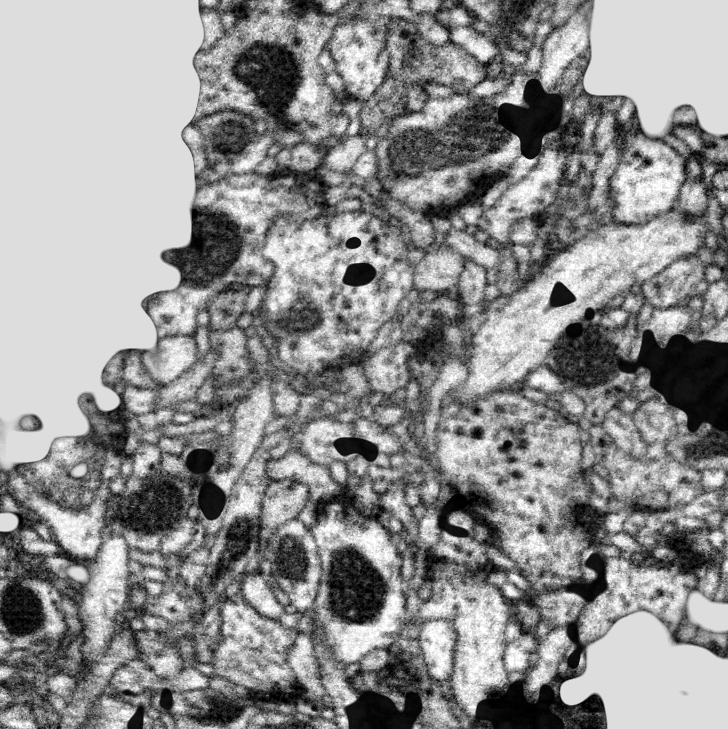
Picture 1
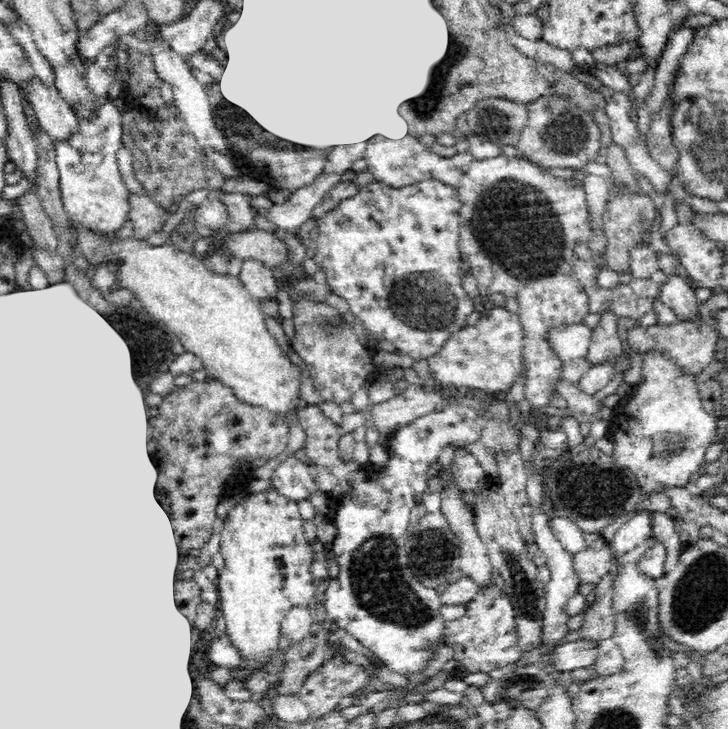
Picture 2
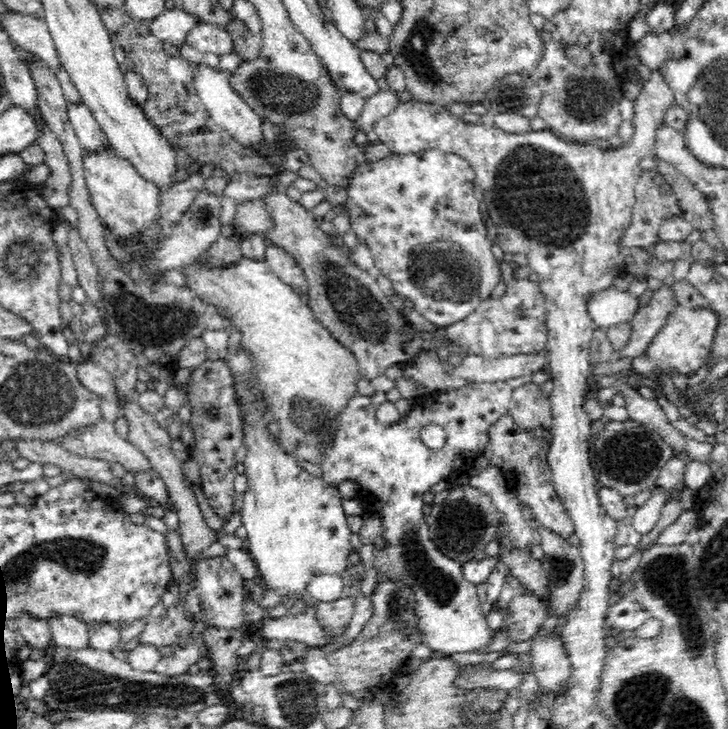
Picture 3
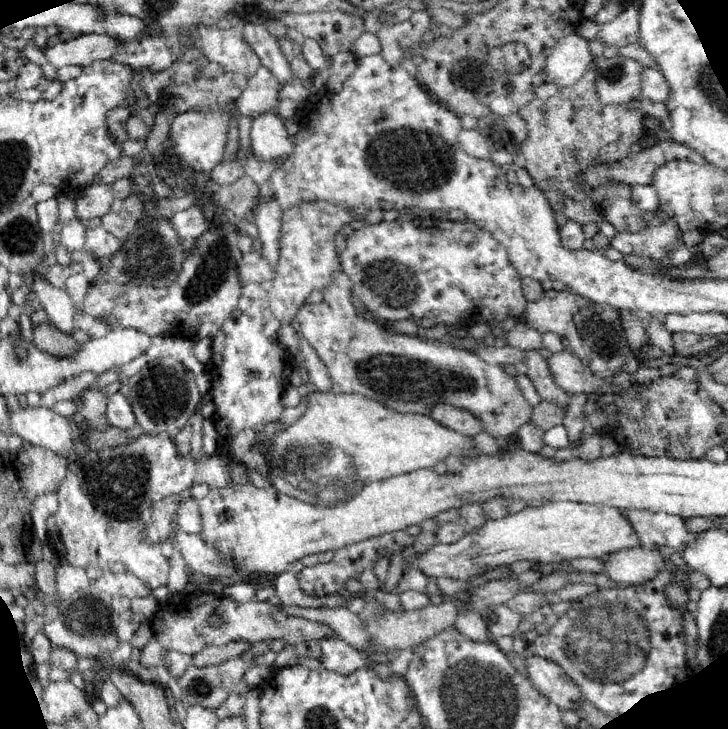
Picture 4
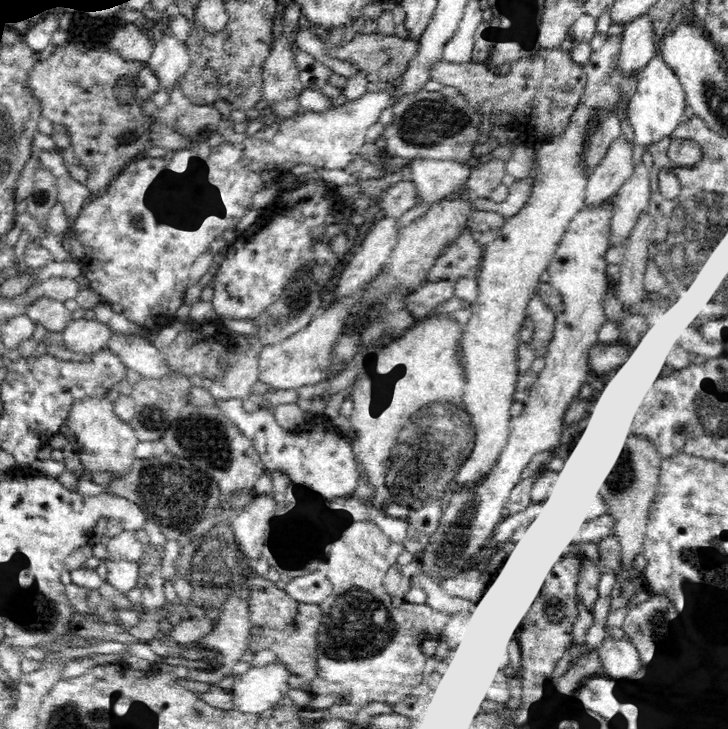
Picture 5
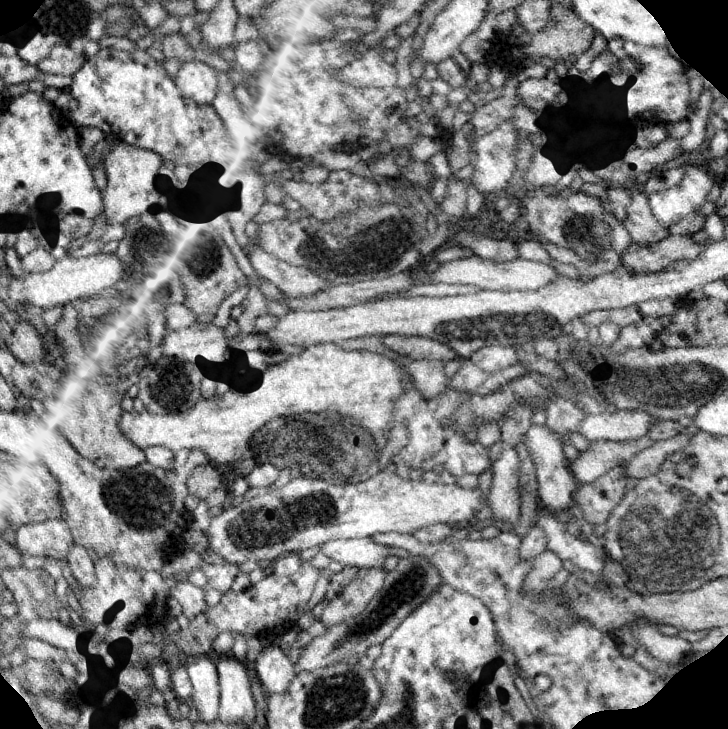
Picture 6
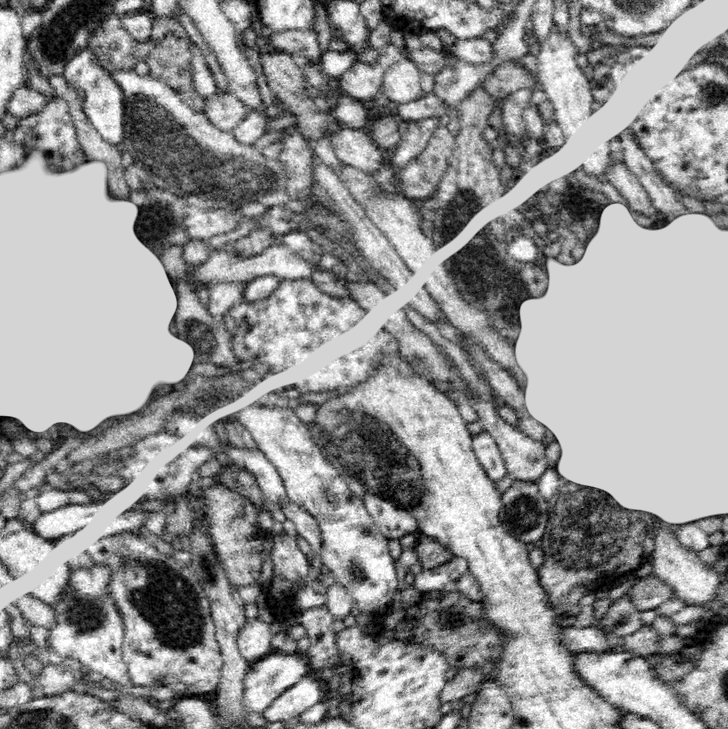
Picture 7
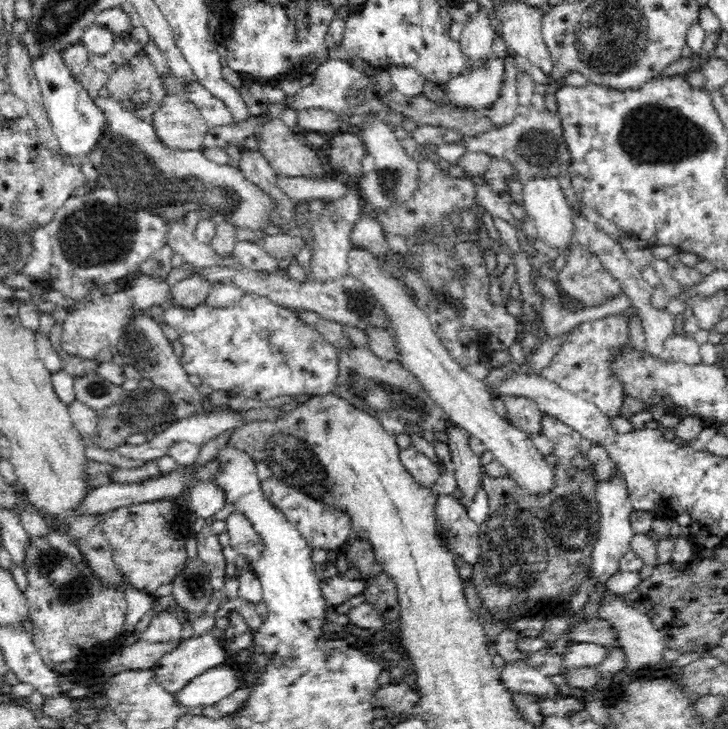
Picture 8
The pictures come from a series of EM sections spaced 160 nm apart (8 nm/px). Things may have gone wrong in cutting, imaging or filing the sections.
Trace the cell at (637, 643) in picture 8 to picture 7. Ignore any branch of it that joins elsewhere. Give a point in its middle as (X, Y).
(691, 580)

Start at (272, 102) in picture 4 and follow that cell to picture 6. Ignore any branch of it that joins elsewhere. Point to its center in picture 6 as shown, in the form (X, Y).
(218, 30)

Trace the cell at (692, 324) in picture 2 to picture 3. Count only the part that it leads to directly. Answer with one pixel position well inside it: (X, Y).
(684, 345)

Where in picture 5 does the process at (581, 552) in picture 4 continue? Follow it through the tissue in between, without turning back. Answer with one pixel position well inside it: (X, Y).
(578, 270)

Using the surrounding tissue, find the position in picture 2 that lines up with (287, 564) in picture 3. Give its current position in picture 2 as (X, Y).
(255, 583)

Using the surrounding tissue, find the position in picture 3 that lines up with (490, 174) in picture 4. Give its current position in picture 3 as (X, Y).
(490, 128)

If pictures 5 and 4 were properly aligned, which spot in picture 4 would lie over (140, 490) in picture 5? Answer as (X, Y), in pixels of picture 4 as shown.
(149, 225)

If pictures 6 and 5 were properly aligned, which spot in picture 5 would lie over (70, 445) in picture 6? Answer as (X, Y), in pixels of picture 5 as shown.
(273, 650)

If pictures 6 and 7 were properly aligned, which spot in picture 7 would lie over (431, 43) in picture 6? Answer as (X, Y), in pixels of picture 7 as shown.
(566, 73)

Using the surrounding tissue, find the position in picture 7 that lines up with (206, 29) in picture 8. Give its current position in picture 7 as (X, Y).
(235, 3)

